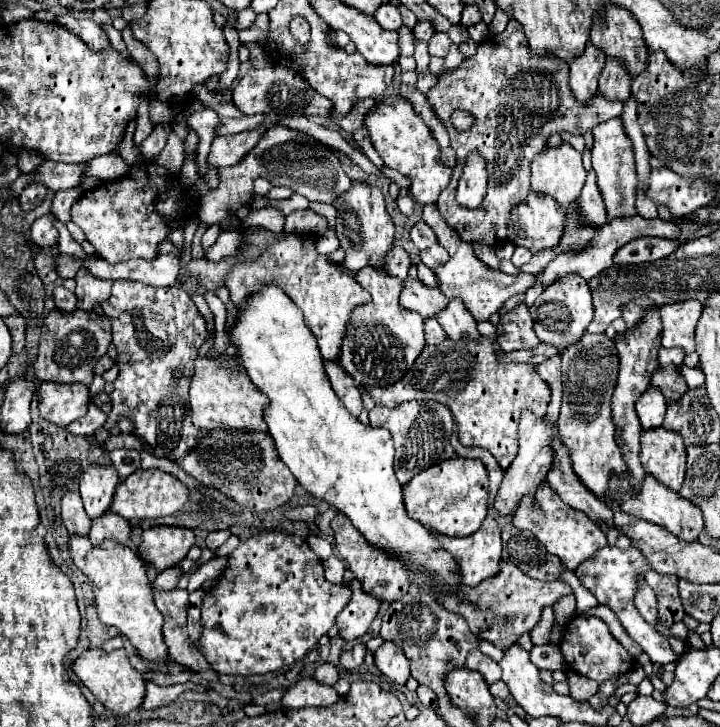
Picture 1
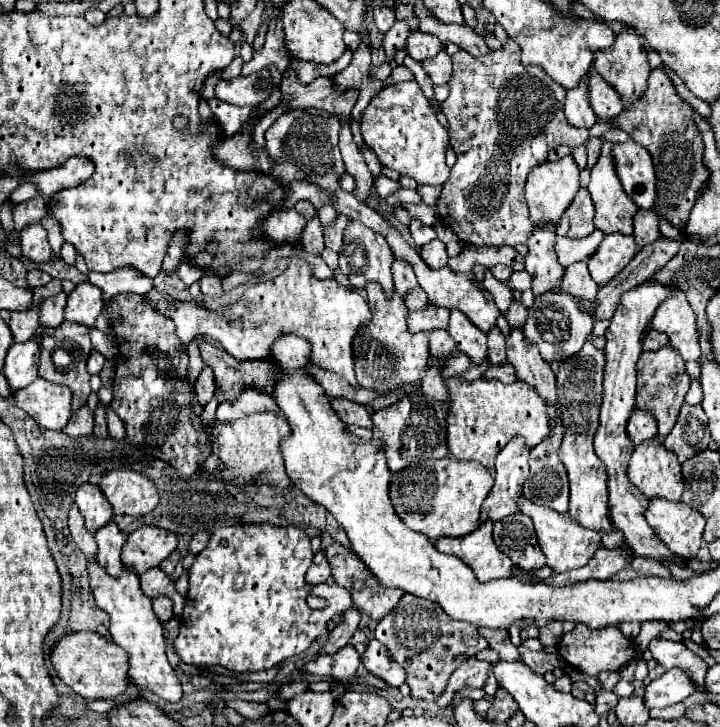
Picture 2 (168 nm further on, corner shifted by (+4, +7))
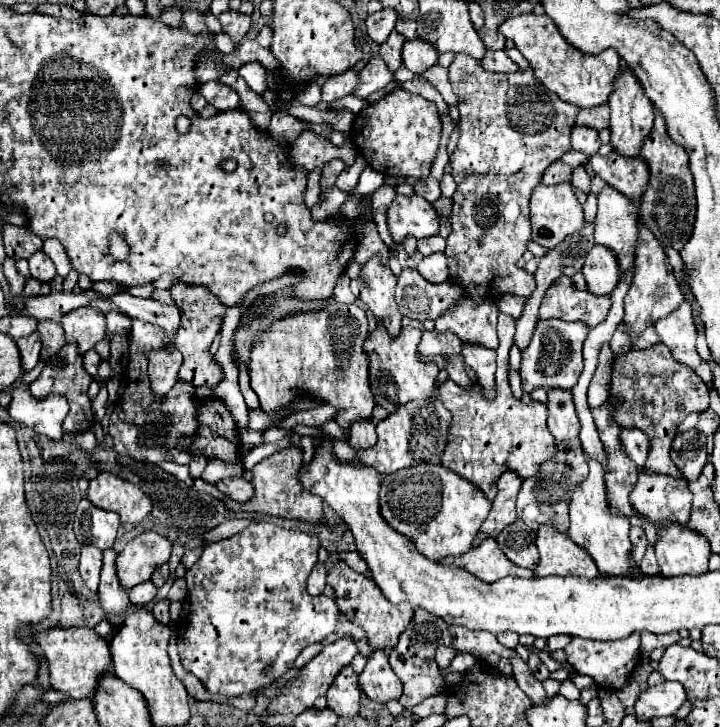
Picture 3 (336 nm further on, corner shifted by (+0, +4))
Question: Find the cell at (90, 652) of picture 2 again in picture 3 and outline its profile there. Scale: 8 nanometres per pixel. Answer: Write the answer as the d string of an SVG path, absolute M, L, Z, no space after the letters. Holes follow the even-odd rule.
M54 627L46 631L36 631L32 637L36 643L42 645L44 659L48 663L48 673L50 673L50 687L72 699L84 699L84 697L90 699L94 695L96 683L102 677L102 673L112 669L112 657L108 651L108 643L94 629Z

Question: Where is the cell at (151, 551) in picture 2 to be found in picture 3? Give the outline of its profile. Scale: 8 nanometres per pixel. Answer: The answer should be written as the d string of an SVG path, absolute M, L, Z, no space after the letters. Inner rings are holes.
M152 531L132 539L116 557L116 575L124 589L132 589L150 579L154 569L170 559L172 543Z

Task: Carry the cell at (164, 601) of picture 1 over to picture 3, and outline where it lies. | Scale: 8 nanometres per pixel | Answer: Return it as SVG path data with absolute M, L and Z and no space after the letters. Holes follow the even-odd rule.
M176 579L172 583L172 589L168 593L168 599L170 601L184 601L184 597L186 597L186 581L184 579Z

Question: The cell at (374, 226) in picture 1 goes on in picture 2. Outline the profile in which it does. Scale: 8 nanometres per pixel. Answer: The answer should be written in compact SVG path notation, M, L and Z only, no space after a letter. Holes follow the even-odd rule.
M348 220L346 228L344 228L342 250L338 252L338 268L348 278L350 286L362 290L366 282L374 280L374 282L382 284L382 288L390 296L390 292L394 288L394 280L392 280L392 272L390 272L392 260L394 260L394 252L382 234L376 234L372 228L368 228L366 224L362 224L358 220Z

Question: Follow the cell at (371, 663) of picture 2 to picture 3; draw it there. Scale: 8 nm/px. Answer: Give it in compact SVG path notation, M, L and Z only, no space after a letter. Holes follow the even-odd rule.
M374 651L368 657L368 663L358 677L358 685L362 693L380 705L400 699L402 695L402 683L398 683L398 677L388 663L388 653L384 651Z

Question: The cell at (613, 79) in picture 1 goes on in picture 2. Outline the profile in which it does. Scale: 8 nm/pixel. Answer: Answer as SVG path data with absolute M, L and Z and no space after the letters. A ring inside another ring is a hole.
M590 72L590 104L596 112L596 116L618 116L622 112L622 100L620 94L602 80L596 72Z

